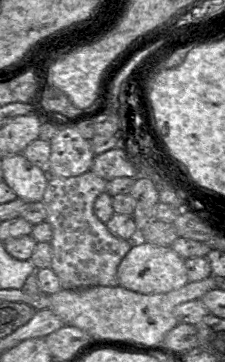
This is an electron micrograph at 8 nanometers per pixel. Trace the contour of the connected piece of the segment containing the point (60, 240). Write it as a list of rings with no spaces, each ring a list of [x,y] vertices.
[[[91,171],[76,177],[49,177],[41,202],[47,211],[46,222],[53,231],[50,242],[53,250],[51,269],[58,277],[61,289],[78,290],[119,285],[118,266],[134,241],[112,234],[93,212],[96,198],[106,192],[107,182]]]

